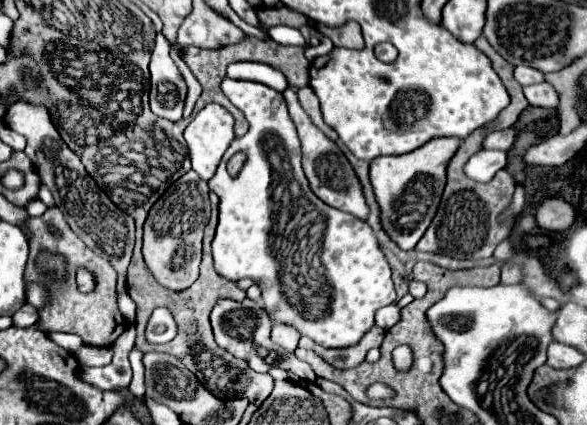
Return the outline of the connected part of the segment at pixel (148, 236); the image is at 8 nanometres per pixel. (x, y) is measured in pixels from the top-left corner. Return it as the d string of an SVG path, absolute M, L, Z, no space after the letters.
M189 171L177 179L149 211L143 233L145 265L155 281L171 291L183 291L199 277L205 207L209 215L209 187L195 171Z

